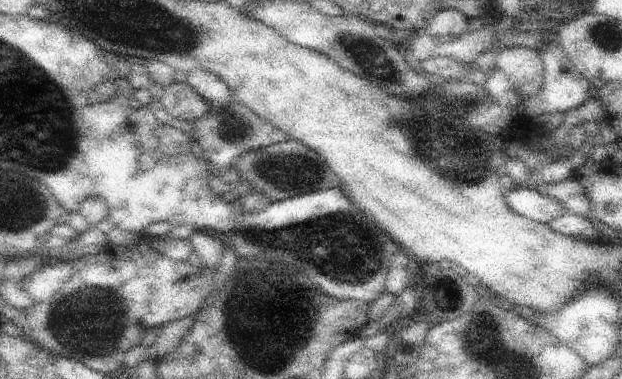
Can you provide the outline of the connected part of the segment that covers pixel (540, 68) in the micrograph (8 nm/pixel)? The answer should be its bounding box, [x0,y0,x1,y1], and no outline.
[495,47,544,99]

